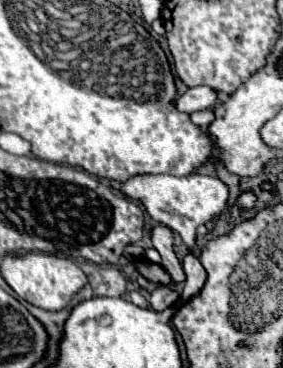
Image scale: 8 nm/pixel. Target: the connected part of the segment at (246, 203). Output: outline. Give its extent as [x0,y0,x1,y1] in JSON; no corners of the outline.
[236,191,258,211]

